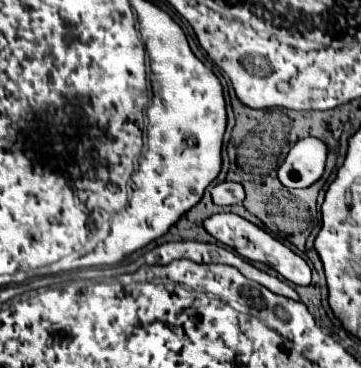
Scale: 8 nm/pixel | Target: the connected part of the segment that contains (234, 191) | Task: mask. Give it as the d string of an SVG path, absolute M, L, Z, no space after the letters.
M219 183L211 189L211 199L215 205L235 205L235 203L241 203L245 199L245 191L243 191L243 185L239 183Z

